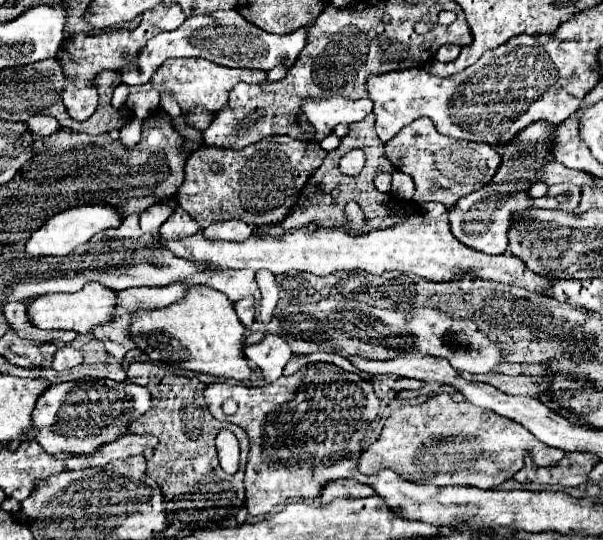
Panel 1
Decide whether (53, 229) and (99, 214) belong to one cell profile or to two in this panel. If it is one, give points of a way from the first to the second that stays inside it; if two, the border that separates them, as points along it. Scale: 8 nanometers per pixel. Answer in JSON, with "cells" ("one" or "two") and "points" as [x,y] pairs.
{"cells":"one","points":[[76,223]]}

